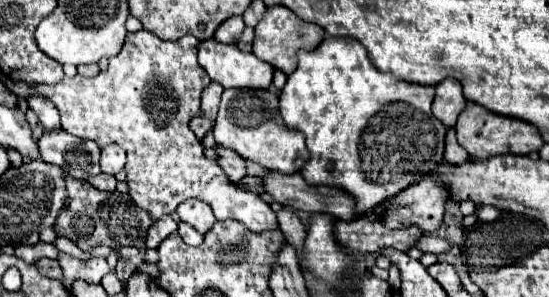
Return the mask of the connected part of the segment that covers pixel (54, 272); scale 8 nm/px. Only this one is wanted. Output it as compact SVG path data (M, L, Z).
M41 259L41 261L37 261L37 269L39 269L41 275L45 275L49 279L61 279L63 277L61 267L59 267L59 263L55 259Z

